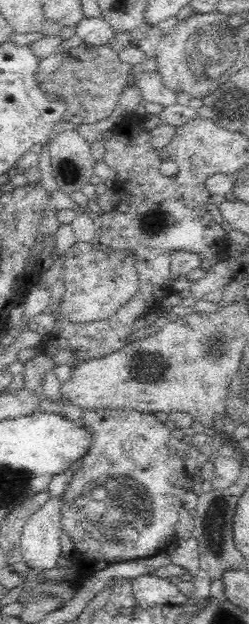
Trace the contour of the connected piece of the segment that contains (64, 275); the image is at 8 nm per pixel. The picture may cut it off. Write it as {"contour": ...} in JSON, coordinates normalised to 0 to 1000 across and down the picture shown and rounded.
{"contour":[[[301,388],[265,404],[265,418],[241,439],[265,466],[241,482],[229,508],[261,506],[305,518],[414,513],[502,490],[558,465],[546,412],[526,402],[406,402],[373,397],[365,388]]]}

